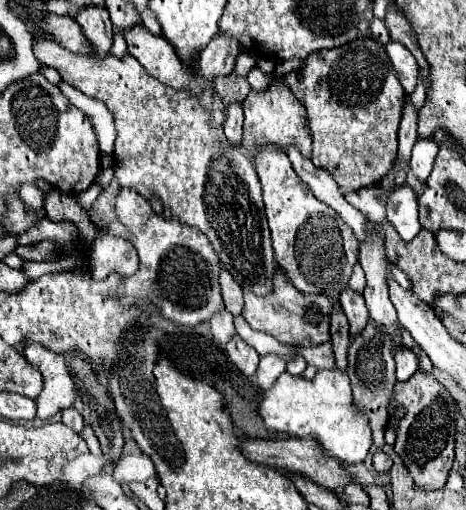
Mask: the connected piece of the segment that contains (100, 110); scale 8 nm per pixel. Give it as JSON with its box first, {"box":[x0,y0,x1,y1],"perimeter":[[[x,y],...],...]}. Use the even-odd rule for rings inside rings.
{"box":[58,80,116,153],"perimeter":[[[64,80],[58,84],[58,88],[62,90],[62,94],[80,110],[84,110],[86,114],[90,114],[90,120],[94,122],[94,130],[98,134],[98,142],[100,142],[100,151],[106,153],[106,150],[114,147],[116,140],[116,126],[114,126],[114,114],[108,110],[108,106],[104,102],[98,102],[96,98],[90,98],[86,94],[82,94],[78,88],[66,84]]]}

